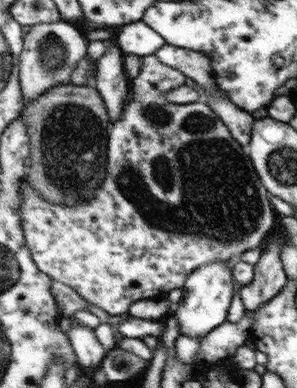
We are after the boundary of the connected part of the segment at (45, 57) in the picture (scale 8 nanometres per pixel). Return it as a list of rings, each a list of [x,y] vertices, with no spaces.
[[[64,20],[55,23],[37,24],[31,26],[25,34],[24,44],[20,53],[20,84],[24,99],[35,101],[52,87],[60,83],[69,84],[78,63],[86,57],[88,40],[83,30]]]

